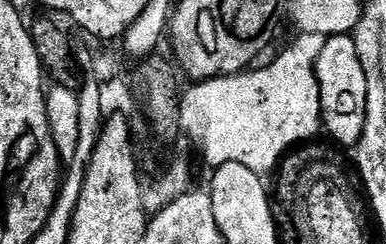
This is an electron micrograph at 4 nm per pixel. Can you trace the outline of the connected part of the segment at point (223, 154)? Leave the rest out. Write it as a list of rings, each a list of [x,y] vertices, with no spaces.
[[[321,34],[297,35],[298,39],[281,51],[279,58],[268,68],[259,71],[247,69],[240,74],[231,74],[228,78],[207,78],[195,81],[181,91],[180,108],[181,133],[191,134],[202,145],[202,154],[210,168],[224,164],[244,164],[252,172],[263,176],[281,163],[284,155],[299,144],[309,143],[323,129],[322,101],[316,76],[316,60],[324,48],[326,38]]]

